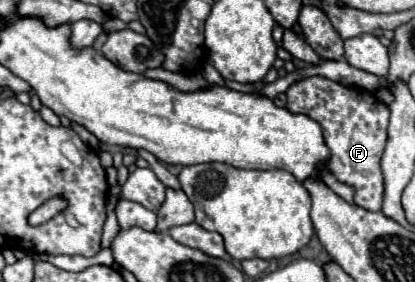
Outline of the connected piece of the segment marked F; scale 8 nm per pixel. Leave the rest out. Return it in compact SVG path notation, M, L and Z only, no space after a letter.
M311 76L289 86L287 110L295 114L307 114L309 118L315 118L321 124L325 142L331 150L329 160L331 174L339 182L349 184L355 190L357 206L371 212L381 210L385 186L379 162L387 142L387 124L389 124L387 106L367 90L347 88L323 76Z

